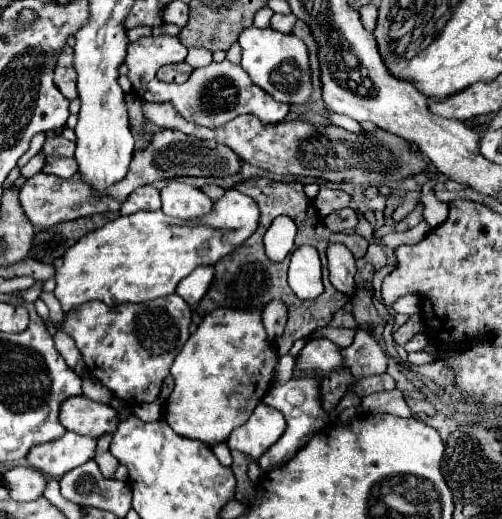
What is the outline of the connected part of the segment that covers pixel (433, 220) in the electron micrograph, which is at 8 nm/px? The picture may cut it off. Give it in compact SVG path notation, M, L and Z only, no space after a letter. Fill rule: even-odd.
M431 179L431 181L427 181L421 190L421 204L424 206L424 220L428 222L428 226L430 228L436 228L436 226L440 226L444 220L446 220L446 216L448 216L448 204L446 202L442 202L442 200L438 200L436 196L434 196L434 190L432 186L434 186L436 181Z

